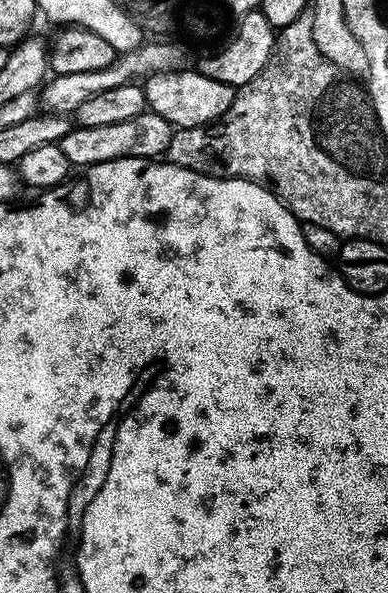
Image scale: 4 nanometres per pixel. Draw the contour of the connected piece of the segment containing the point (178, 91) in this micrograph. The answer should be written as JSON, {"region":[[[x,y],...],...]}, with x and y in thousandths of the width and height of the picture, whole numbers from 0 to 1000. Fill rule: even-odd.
{"region":[[[454,116],[384,126],[366,135],[363,145],[379,165],[379,185],[405,191],[405,197],[425,197],[443,216],[523,214],[570,199],[601,177],[608,148],[580,143],[570,137],[549,137],[549,130],[528,130],[510,116]]]}

